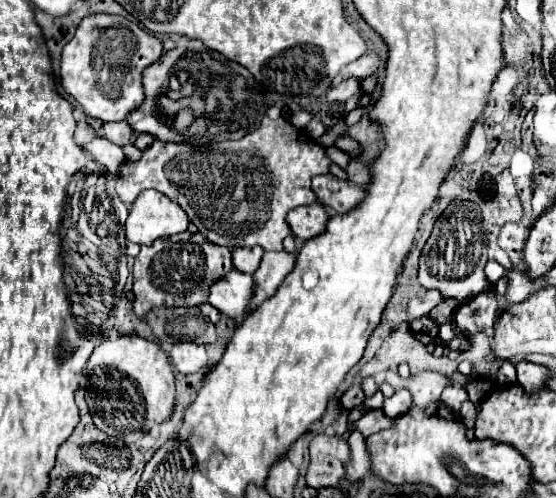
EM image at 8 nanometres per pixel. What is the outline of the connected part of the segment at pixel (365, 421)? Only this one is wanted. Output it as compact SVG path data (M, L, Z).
M367 410L359 420L349 420L347 422L347 428L353 432L353 430L359 430L363 436L369 436L369 434L375 434L379 430L385 430L393 424L393 420L385 418L381 414L381 410Z

